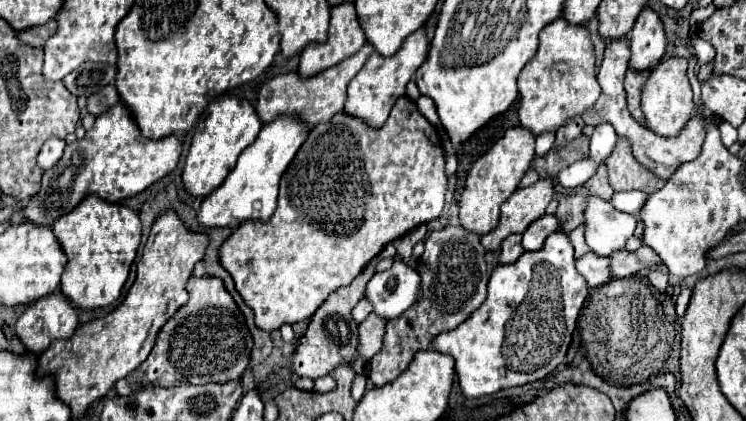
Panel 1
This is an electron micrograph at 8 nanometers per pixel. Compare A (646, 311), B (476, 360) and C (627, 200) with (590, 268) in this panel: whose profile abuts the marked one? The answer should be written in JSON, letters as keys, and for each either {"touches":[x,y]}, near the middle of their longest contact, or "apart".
{"A":{"touches":[601,285]},"B":{"touches":[581,274]},"C":"apart"}

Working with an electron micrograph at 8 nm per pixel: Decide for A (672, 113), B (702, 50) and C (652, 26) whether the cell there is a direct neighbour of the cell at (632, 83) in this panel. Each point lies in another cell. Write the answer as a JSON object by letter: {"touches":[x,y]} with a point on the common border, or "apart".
{"A":{"touches":[640,100]},"B":"apart","C":{"touches":[639,70]}}

